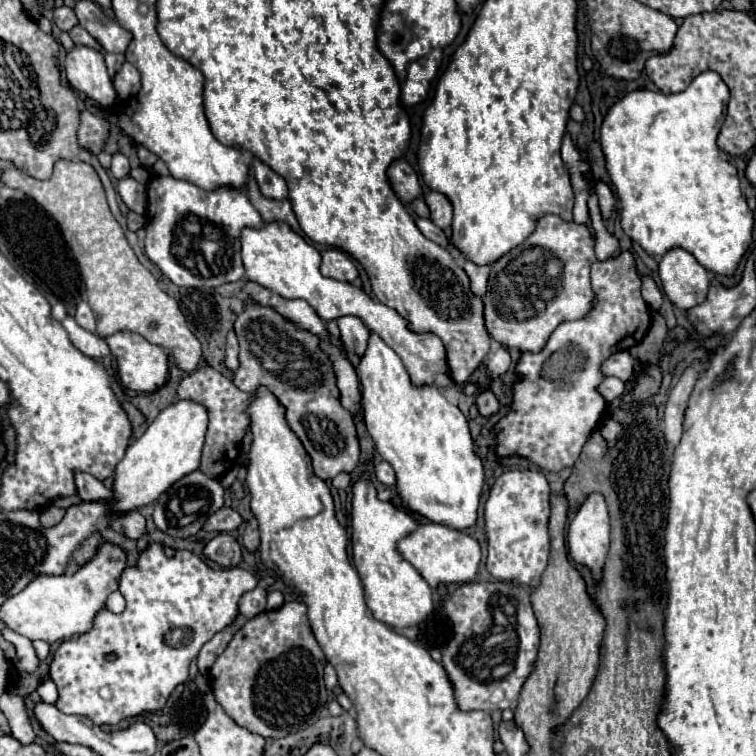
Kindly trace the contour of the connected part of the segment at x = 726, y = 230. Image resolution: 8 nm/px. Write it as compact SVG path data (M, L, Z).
M715 72L699 74L689 88L679 94L633 90L609 108L601 126L601 148L605 170L619 200L621 228L631 240L651 256L663 256L671 248L685 248L707 270L733 274L751 244L753 212L741 192L735 166L721 160L715 144L725 110L723 100L729 100L729 88Z

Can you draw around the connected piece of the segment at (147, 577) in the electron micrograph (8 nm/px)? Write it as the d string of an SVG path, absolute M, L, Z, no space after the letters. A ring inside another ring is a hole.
M149 544L149 548L139 556L137 564L135 566L127 566L123 572L121 572L121 580L119 580L119 590L123 590L123 596L127 600L127 608L125 612L121 614L113 614L111 610L103 608L95 614L93 618L93 628L89 632L85 632L83 636L77 636L73 640L65 640L53 654L53 662L49 666L49 676L53 678L53 682L57 684L57 692L59 692L59 700L57 700L57 708L65 714L79 714L79 716L89 716L97 726L115 726L119 724L123 718L129 718L129 716L137 716L137 714L143 714L143 712L155 712L155 710L161 710L165 708L167 704L167 698L171 696L173 688L179 684L179 682L185 682L185 678L189 676L189 664L191 660L197 656L197 652L201 650L201 646L205 642L209 642L217 632L225 630L227 626L231 626L239 614L239 600L245 592L249 590L255 590L257 588L257 578L247 572L247 570L241 570L241 568L219 568L219 570L213 570L209 568L199 556L191 554L189 550L177 550L175 558L167 558L163 554L163 546L161 544ZM107 654L113 654L115 660L107 660Z

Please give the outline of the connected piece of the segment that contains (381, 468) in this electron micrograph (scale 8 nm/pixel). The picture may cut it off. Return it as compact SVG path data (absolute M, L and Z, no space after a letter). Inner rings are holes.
M389 462L377 464L377 466L375 466L375 476L377 476L377 480L379 480L381 484L385 484L385 486L395 486L395 484L397 484L395 470L393 470L393 466L391 466Z

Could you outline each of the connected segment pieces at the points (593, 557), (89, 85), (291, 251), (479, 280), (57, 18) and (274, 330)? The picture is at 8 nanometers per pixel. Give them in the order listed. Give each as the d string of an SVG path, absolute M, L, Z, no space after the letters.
M589 494L587 500L577 510L575 518L569 524L567 546L569 546L569 556L577 564L589 568L593 582L599 584L603 580L603 568L605 568L605 560L609 554L609 510L601 494Z
M75 46L71 52L67 52L63 66L73 90L83 92L103 108L113 104L117 92L107 74L101 52L87 46Z
M275 220L257 228L241 230L241 256L245 264L245 278L267 286L275 294L283 298L303 298L307 300L315 312L323 320L339 318L345 314L359 316L367 328L379 334L403 360L407 372L411 374L413 384L433 384L437 388L451 386L451 378L447 374L445 364L445 348L435 334L415 334L407 328L407 320L401 318L393 308L369 298L361 288L355 288L349 282L339 282L333 278L325 278L319 272L321 254L315 246L311 246L303 236L299 236L287 222Z
M469 258L463 260L463 270L467 272L469 280L471 280L471 290L479 296L485 294L485 288L487 288L487 278L489 278L489 272L491 272L491 266L485 264L485 266L479 266L475 262L471 262Z
M59 6L59 8L55 8L55 12L53 12L53 22L55 22L61 30L69 32L69 30L77 24L77 16L75 16L73 8L69 8L69 6Z
M247 300L247 310L235 320L235 334L239 338L239 362L241 366L235 370L233 384L243 392L257 392L259 386L265 386L285 408L285 418L295 436L303 442L307 454L313 460L313 470L321 480L331 480L339 472L353 472L359 464L359 440L355 432L355 424L351 414L339 402L339 390L335 386L335 374L327 354L319 350L319 340L305 330L299 330L295 324L287 322L273 308L257 306Z

